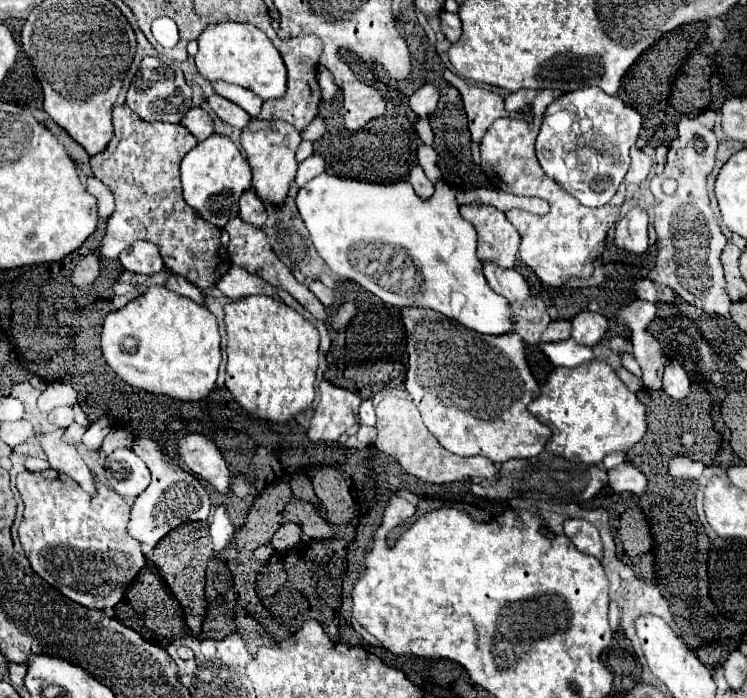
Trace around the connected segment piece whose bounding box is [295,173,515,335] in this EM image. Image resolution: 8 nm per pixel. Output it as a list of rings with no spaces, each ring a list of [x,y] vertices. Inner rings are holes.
[[[321,173],[311,179],[307,187],[299,189],[295,205],[317,253],[331,271],[355,283],[363,283],[367,291],[387,305],[399,309],[411,305],[429,307],[459,321],[467,329],[485,335],[515,333],[509,301],[487,285],[487,279],[481,273],[481,261],[475,255],[475,229],[459,215],[455,189],[447,183],[439,181],[435,185],[435,195],[421,201],[407,181],[377,185]],[[371,243],[375,243],[375,247],[399,247],[421,275],[419,291],[413,291],[411,295],[387,295],[387,287],[367,283],[367,271],[359,267],[355,251],[363,251],[363,247],[371,247]]]

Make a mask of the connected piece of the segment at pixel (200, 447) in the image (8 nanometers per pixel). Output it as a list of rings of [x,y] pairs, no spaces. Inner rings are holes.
[[[191,433],[181,439],[177,439],[179,455],[185,461],[187,469],[193,475],[203,477],[209,481],[219,493],[227,493],[231,485],[231,473],[227,469],[227,463],[215,443],[211,443],[207,437]]]

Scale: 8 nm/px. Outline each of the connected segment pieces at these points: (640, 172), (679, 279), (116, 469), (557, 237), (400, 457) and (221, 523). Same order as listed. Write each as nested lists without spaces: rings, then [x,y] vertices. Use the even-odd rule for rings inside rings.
[[[637,147],[631,149],[631,169],[629,173],[625,175],[623,183],[621,183],[621,189],[627,185],[627,183],[643,183],[647,173],[651,169],[651,159]]]
[[[705,111],[699,117],[683,117],[677,125],[677,137],[673,139],[665,171],[651,181],[651,191],[655,195],[655,231],[657,231],[657,261],[649,279],[673,289],[683,301],[697,305],[705,311],[727,315],[731,299],[725,289],[721,251],[727,245],[727,237],[721,233],[719,223],[713,215],[707,195],[707,175],[715,167],[719,141],[713,133],[715,113]],[[673,177],[677,181],[677,191],[673,197],[661,191],[661,181]]]
[[[117,449],[105,457],[107,483],[125,499],[135,499],[151,483],[151,473],[147,465],[131,451]]]
[[[549,89],[511,93],[505,99],[505,109],[523,113],[527,107],[531,107],[533,119],[531,123],[527,119],[497,119],[481,141],[481,169],[497,189],[511,195],[541,197],[551,205],[551,211],[543,217],[529,215],[521,209],[511,209],[507,211],[507,219],[517,227],[521,235],[521,261],[529,265],[543,283],[557,287],[561,285],[561,279],[581,275],[585,261],[603,251],[607,231],[619,219],[621,199],[619,203],[609,203],[601,209],[589,209],[575,201],[575,197],[567,195],[567,191],[563,191],[555,181],[547,179],[547,175],[543,175],[543,169],[535,159],[535,139],[539,133],[539,123],[543,121],[543,107],[547,107],[547,103],[551,103],[553,99],[555,93]]]
[[[386,387],[382,391],[376,393],[371,399],[372,405],[377,405],[377,429],[376,427],[368,428],[361,426],[359,431],[354,434],[359,437],[359,445],[355,449],[363,449],[363,439],[367,447],[377,447],[381,453],[391,455],[393,459],[399,461],[399,465],[429,483],[451,483],[451,481],[459,481],[459,479],[487,479],[487,481],[495,481],[497,469],[495,465],[485,459],[485,457],[457,457],[453,453],[449,453],[439,441],[437,437],[433,437],[429,433],[429,429],[423,425],[423,419],[419,415],[419,409],[415,407],[415,403],[411,401],[409,394],[403,388]]]
[[[221,505],[217,507],[210,525],[214,552],[218,553],[222,551],[230,543],[234,533],[235,528],[227,517],[225,506]]]

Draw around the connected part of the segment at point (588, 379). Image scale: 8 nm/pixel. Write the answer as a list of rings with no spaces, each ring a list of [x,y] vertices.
[[[589,361],[573,369],[555,367],[547,375],[541,395],[529,405],[529,413],[553,429],[547,451],[591,465],[601,463],[613,451],[629,451],[647,431],[645,405],[605,361]]]

